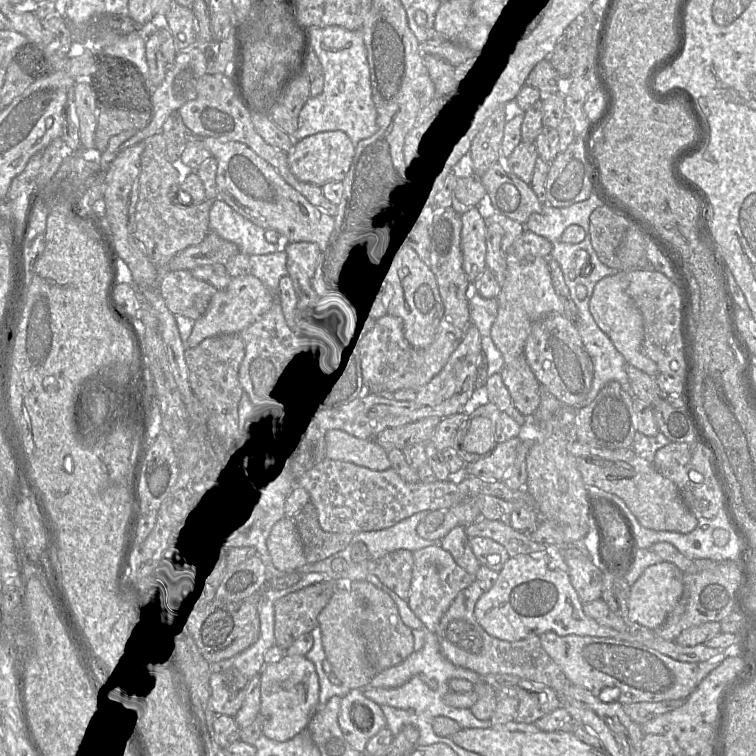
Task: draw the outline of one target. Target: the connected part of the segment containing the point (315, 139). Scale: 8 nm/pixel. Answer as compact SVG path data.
M340 130L320 132L295 141L288 154L289 166L294 176L306 183L324 186L329 182L343 182L355 155L356 145Z

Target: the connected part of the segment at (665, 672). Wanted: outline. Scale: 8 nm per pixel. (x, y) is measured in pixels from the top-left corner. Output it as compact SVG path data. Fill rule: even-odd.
M554 632L542 633L539 637L543 649L561 668L571 684L587 689L602 702L619 702L622 705L687 698L700 682L728 657L720 654L704 662L681 662L638 642L592 636L558 636Z

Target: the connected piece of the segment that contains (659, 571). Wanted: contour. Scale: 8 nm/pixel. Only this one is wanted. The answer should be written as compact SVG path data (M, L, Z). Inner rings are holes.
M667 561L647 567L630 587L628 597L630 620L650 630L660 627L680 600L683 593L683 575L676 565Z

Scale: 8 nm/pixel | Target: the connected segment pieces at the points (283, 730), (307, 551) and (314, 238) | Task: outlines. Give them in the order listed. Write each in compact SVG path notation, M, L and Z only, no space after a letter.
M285 654L278 662L264 663L260 677L262 734L277 742L290 740L308 726L318 710L320 687L315 665L306 656Z
M309 497L308 500L297 509L292 519L302 543L304 557L308 563L315 563L343 550L350 543L354 535L353 533L324 531L318 523L315 506L309 500Z
M213 137L200 138L218 162L216 184L219 199L235 211L265 230L284 234L289 242L316 243L321 252L327 249L335 219L289 185L267 161L246 144L220 141Z

